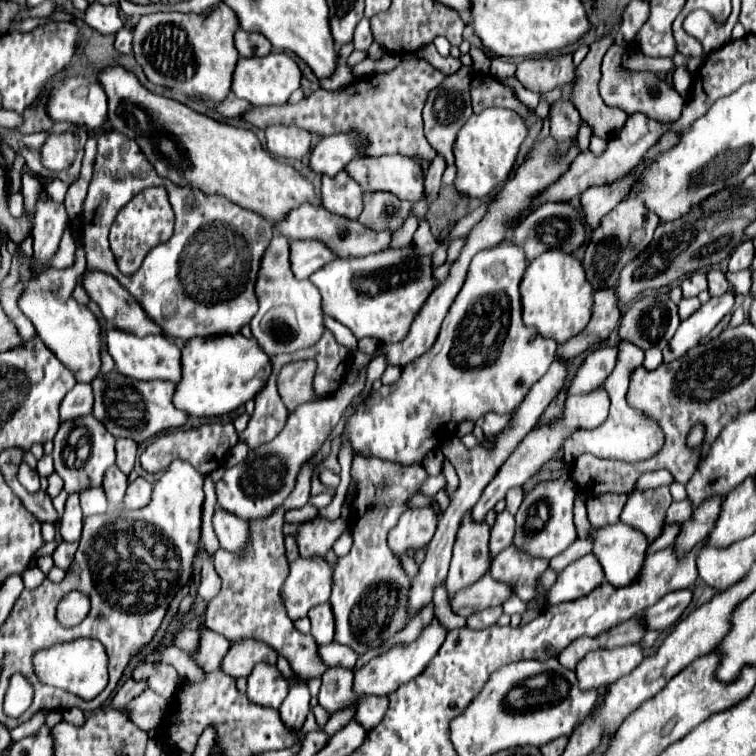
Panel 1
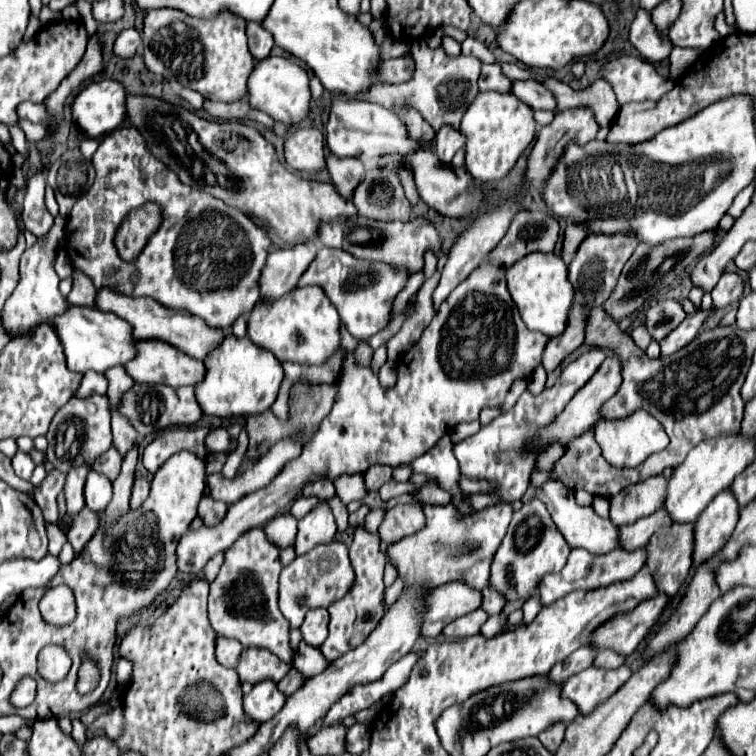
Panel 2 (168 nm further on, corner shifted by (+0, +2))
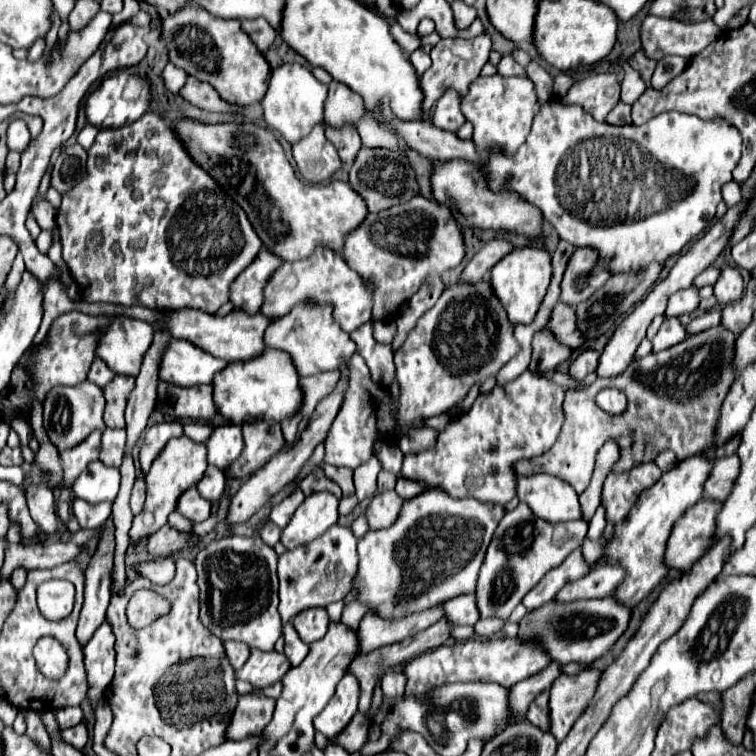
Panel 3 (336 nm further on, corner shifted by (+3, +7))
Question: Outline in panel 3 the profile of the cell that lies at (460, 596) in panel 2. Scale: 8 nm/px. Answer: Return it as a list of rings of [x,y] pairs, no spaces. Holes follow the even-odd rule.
[[[434,605],[426,613],[410,613],[410,617],[398,617],[396,621],[382,621],[382,617],[374,617],[374,613],[366,613],[358,635],[362,653],[374,651],[382,645],[398,643],[442,619],[442,605]]]

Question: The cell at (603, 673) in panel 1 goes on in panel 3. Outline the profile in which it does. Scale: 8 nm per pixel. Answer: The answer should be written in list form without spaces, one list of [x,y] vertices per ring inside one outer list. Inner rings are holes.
[[[586,669],[578,675],[560,675],[554,685],[550,687],[550,721],[552,721],[552,735],[558,741],[566,739],[570,733],[570,725],[582,715],[586,709],[586,701],[594,697],[594,689],[600,681],[598,669]]]

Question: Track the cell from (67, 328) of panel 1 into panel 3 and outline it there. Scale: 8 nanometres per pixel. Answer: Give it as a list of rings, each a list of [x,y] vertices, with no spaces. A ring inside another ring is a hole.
[[[116,317],[100,329],[94,353],[114,373],[138,375],[142,357],[152,343],[152,329],[146,321]]]

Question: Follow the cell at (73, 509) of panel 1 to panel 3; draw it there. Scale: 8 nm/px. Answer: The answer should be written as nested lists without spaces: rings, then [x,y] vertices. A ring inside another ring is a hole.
[[[94,431],[94,433],[90,433],[90,437],[86,437],[86,441],[76,445],[74,449],[66,449],[60,453],[60,461],[64,467],[64,483],[60,489],[59,501],[70,502],[72,485],[74,485],[78,473],[82,473],[82,469],[86,469],[88,463],[98,459],[100,435],[102,435],[100,431]]]

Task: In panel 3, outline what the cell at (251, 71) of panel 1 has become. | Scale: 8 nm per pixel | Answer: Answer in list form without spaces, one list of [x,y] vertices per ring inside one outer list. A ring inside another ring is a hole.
[[[278,63],[270,71],[270,81],[264,99],[260,101],[264,109],[264,119],[270,127],[278,129],[288,143],[294,143],[302,137],[306,137],[314,125],[322,123],[324,113],[324,99],[326,99],[328,87],[316,81],[310,69],[306,69],[300,63]]]

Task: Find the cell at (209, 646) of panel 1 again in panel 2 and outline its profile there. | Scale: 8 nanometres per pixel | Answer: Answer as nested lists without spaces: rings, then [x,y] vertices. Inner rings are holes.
[[[217,638],[217,662],[227,666],[227,668],[235,668],[239,662],[239,654],[241,654],[243,646],[237,640],[229,640],[229,638]]]

